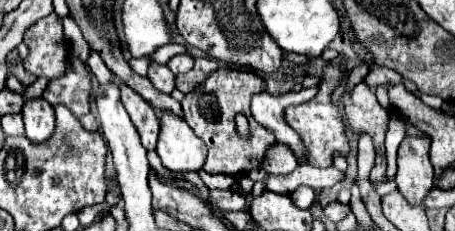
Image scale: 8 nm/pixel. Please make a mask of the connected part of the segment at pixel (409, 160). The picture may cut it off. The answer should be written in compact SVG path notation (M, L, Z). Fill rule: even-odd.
M430 138L404 140L398 148L396 184L410 204L422 204L434 188L434 170L428 160Z

